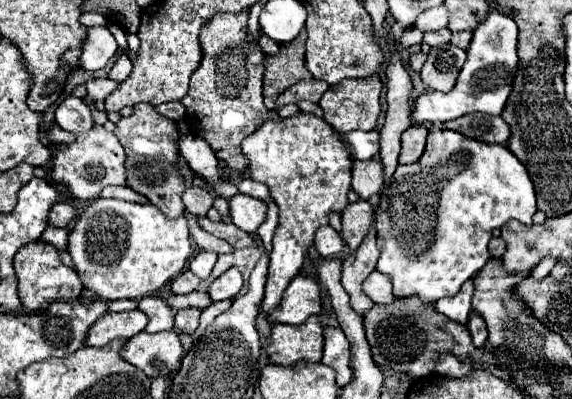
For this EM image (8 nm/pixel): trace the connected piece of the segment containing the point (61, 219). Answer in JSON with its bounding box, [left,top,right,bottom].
[48,202,74,228]

